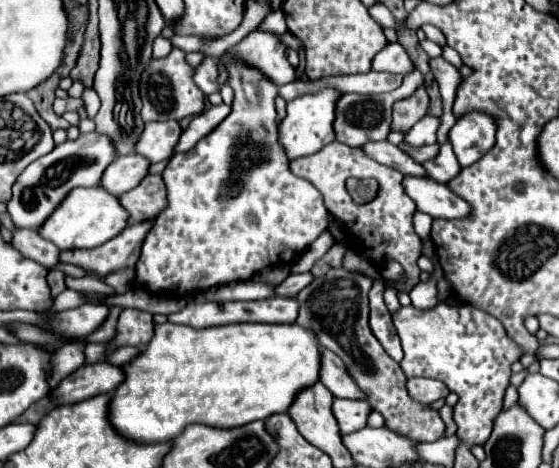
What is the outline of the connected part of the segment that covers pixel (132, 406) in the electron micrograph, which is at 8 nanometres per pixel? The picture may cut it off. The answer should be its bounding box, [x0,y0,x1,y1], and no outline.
[110,324,320,442]

